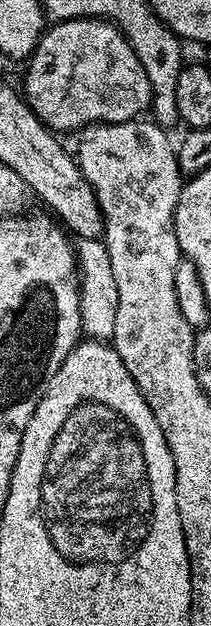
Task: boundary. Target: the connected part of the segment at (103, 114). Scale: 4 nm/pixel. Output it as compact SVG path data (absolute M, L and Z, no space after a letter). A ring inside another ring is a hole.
M64 19L53 22L45 30L44 34L41 35L40 41L36 45L36 50L32 52L30 58L27 60L26 66L28 66L28 72L24 75L22 94L28 107L46 126L51 127L53 132L56 133L61 133L60 131L73 131L73 133L76 133L94 123L125 123L131 119L141 118L145 114L144 110L149 110L152 107L150 77L146 77L146 69L142 69L142 61L138 57L138 53L134 53L130 41L124 36L123 31L115 23L107 19Z

